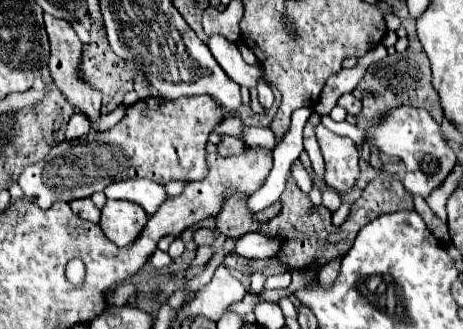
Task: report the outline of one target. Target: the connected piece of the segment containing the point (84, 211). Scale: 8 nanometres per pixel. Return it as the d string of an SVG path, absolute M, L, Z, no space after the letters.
M83 198L83 200L73 200L71 208L77 216L81 216L87 222L99 222L101 210L91 202L91 198Z

